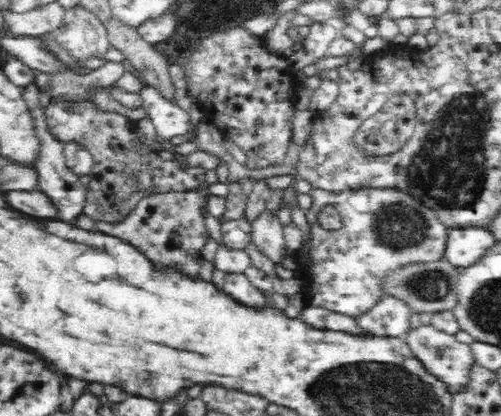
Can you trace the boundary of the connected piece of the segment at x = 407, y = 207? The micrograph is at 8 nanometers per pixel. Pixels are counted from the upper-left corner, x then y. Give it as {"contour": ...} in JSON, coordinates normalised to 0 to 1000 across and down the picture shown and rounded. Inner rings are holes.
{"contour":[[[770,445],[758,450],[707,447],[679,462],[659,462],[637,452],[623,452],[617,462],[625,481],[623,498],[613,512],[615,575],[601,589],[611,589],[615,608],[603,613],[601,596],[581,611],[595,635],[587,649],[587,668],[607,680],[599,702],[607,733],[637,738],[677,752],[703,769],[715,772],[723,757],[735,752],[766,712],[774,709],[770,695],[770,651],[794,647],[814,632],[856,632],[888,620],[896,548],[874,524],[874,512],[850,495],[842,478],[826,474],[808,447]],[[651,490],[663,490],[683,524],[681,550],[651,555],[637,543],[631,512]]]}

